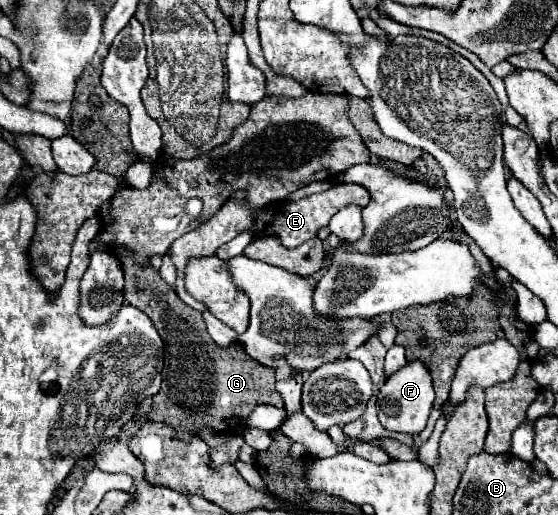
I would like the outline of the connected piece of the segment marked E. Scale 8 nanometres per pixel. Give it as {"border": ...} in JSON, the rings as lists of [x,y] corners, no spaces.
{"border":[[[337,183],[334,184],[334,187],[330,187],[328,191],[324,191],[324,193],[308,195],[308,197],[302,197],[298,201],[274,201],[266,209],[254,209],[254,207],[248,207],[246,193],[236,191],[234,195],[230,195],[230,199],[220,207],[220,211],[210,221],[202,223],[198,229],[182,235],[180,239],[176,239],[172,243],[170,251],[172,251],[172,261],[176,265],[176,285],[174,285],[176,295],[186,305],[194,307],[196,311],[208,311],[192,295],[188,295],[188,291],[184,287],[184,267],[188,265],[188,259],[216,255],[218,247],[222,247],[224,243],[228,243],[230,239],[234,239],[236,235],[240,235],[244,231],[250,231],[254,235],[254,239],[276,235],[282,241],[284,247],[294,249],[294,247],[306,243],[308,239],[318,237],[318,231],[322,227],[328,227],[328,221],[332,219],[332,215],[336,215],[336,211],[340,211],[340,207],[346,207],[346,205],[366,207],[368,201],[370,201],[370,193],[364,187],[360,187],[358,184]]]}

